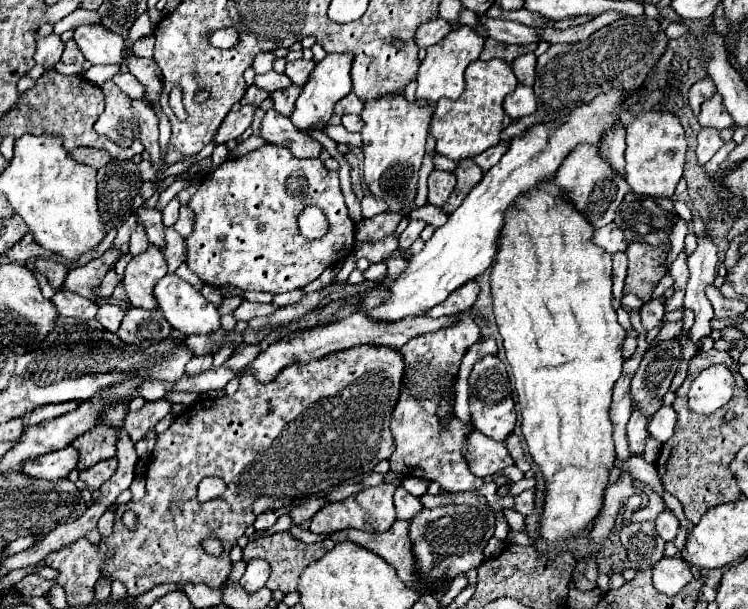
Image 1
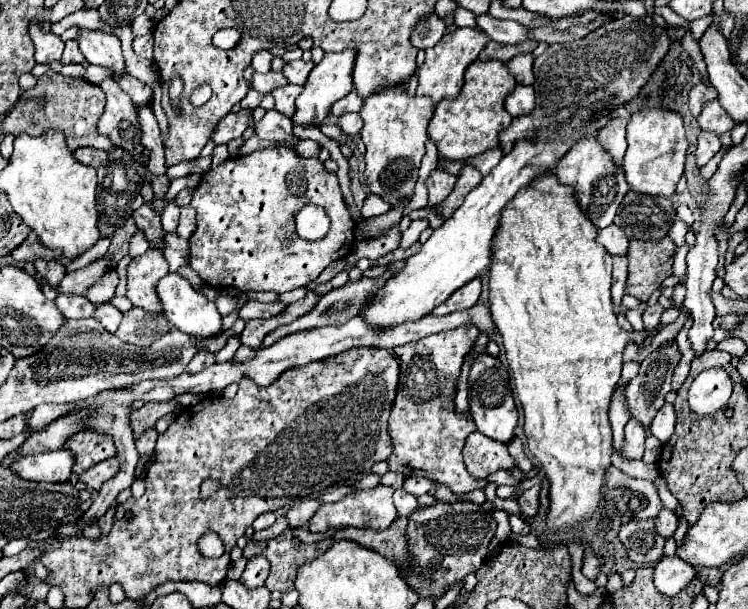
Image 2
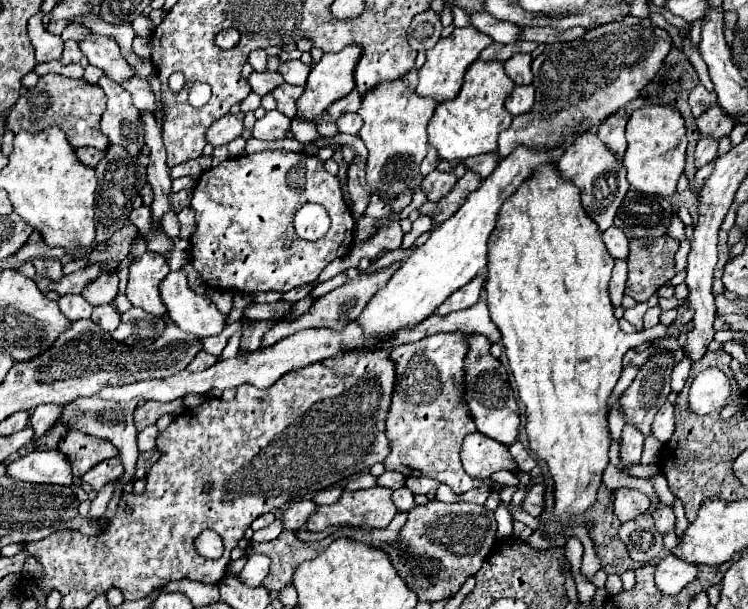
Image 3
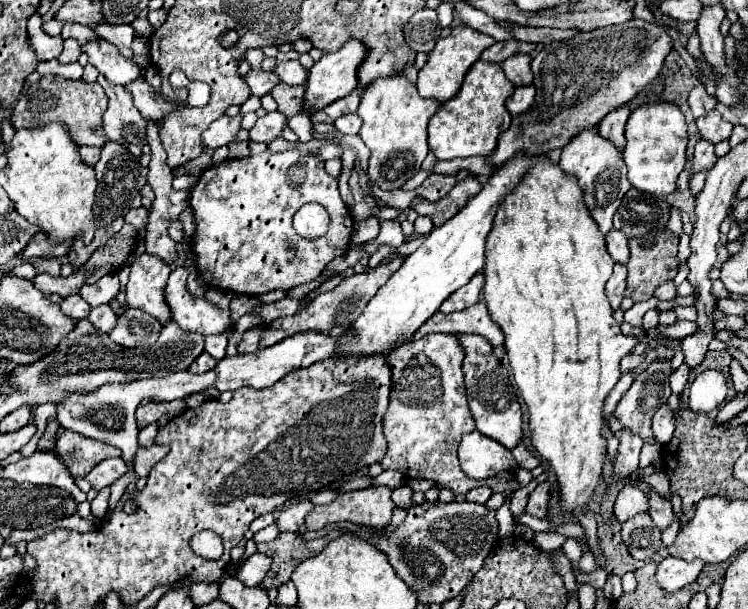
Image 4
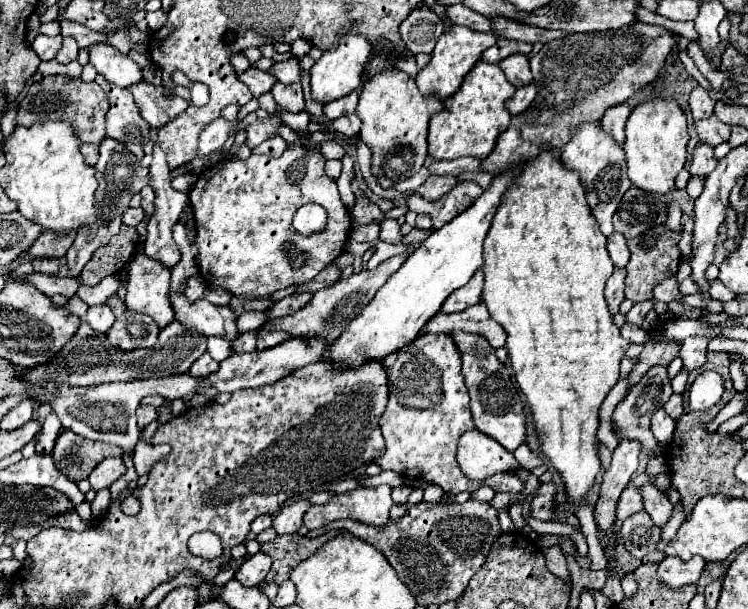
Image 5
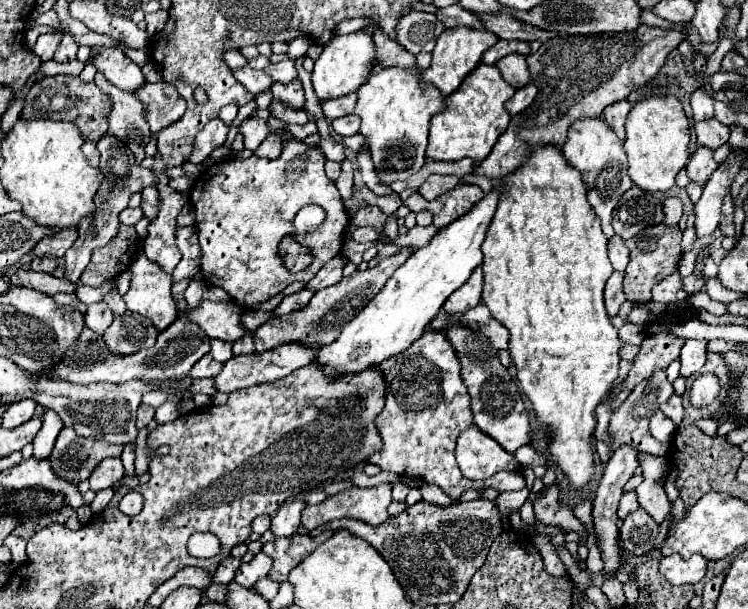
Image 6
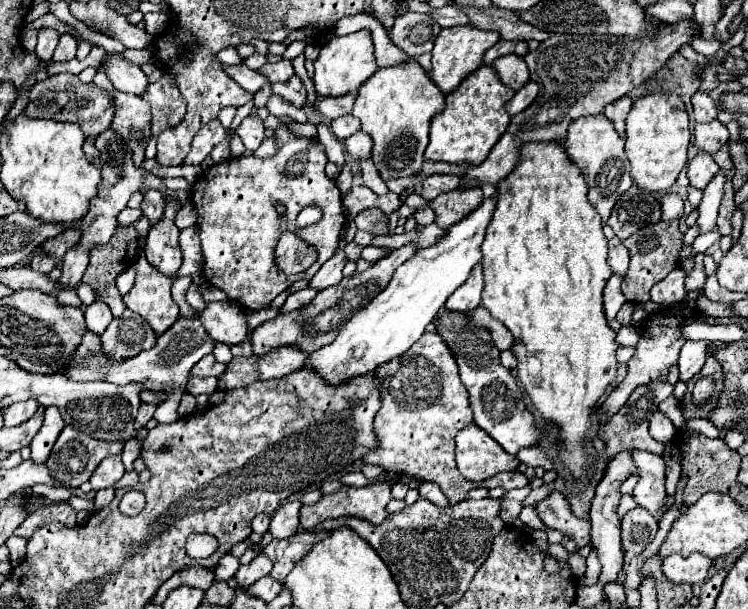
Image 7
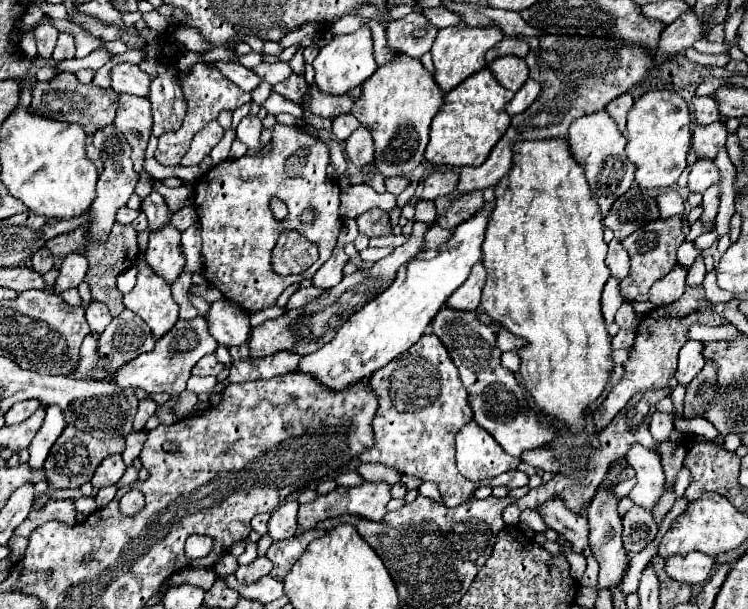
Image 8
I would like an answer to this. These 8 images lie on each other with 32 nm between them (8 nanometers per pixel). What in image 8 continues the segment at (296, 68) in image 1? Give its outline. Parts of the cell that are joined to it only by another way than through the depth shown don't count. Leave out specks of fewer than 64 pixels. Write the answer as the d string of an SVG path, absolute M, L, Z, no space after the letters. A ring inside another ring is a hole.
M262 62L260 66L254 68L254 72L262 78L262 80L268 80L268 84L278 84L282 80L286 80L290 74L292 74L292 68L288 62L274 62L274 64L266 64Z

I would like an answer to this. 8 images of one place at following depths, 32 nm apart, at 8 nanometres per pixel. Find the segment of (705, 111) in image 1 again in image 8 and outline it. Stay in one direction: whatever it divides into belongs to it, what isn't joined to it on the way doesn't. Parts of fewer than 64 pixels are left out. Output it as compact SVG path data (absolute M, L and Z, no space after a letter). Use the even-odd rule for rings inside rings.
M712 122L712 124L696 124L694 134L692 134L692 146L702 158L714 158L716 152L726 144L728 130L722 122Z

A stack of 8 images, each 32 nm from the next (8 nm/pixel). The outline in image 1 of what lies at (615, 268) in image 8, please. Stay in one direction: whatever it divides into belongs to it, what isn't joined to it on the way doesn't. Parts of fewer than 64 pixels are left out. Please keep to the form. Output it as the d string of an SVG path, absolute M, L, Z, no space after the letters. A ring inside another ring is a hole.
M612 222L612 224L606 224L598 230L594 230L594 238L592 238L600 248L604 248L606 252L618 252L618 250L626 250L626 240L624 240L624 234L622 230Z

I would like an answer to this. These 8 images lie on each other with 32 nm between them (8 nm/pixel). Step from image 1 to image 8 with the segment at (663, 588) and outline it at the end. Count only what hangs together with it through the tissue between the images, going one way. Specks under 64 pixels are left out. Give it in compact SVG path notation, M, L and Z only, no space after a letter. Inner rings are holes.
M690 552L688 556L670 556L666 558L666 572L676 582L702 584L708 580L708 574L714 566L714 558L702 552Z

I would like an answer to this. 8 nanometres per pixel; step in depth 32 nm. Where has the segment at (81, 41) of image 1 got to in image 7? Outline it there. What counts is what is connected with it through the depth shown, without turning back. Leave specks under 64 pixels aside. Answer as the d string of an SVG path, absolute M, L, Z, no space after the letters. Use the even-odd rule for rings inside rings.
M106 52L106 58L100 68L106 70L106 76L120 92L142 94L148 86L148 78L140 70L140 66L132 64L130 60L124 60L120 52Z

